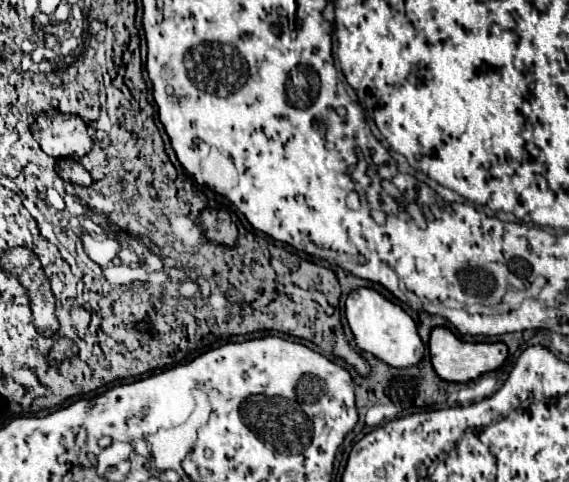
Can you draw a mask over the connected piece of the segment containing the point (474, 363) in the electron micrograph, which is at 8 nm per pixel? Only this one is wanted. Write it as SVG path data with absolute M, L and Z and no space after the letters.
M446 327L432 329L428 349L430 349L432 365L434 365L434 371L438 373L438 377L444 379L444 381L456 381L456 383L474 381L480 375L498 369L504 363L506 355L508 355L508 349L506 349L504 343L468 343L468 341L458 339Z

